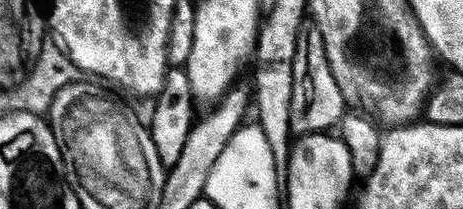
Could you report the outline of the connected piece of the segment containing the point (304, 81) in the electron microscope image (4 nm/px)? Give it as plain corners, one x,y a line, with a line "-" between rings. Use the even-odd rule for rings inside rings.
312,29
302,30
301,36
299,37
299,45
297,46
297,52
295,53
295,65
293,66
293,100
291,101
291,125
293,126
292,134
300,137
302,135
320,135
322,133
332,132
332,127
335,128
346,118
347,115
347,104
343,93
339,89
339,85
335,81
335,73
331,73
331,65
327,61
327,49
325,48
325,42
323,41
323,33
321,30

